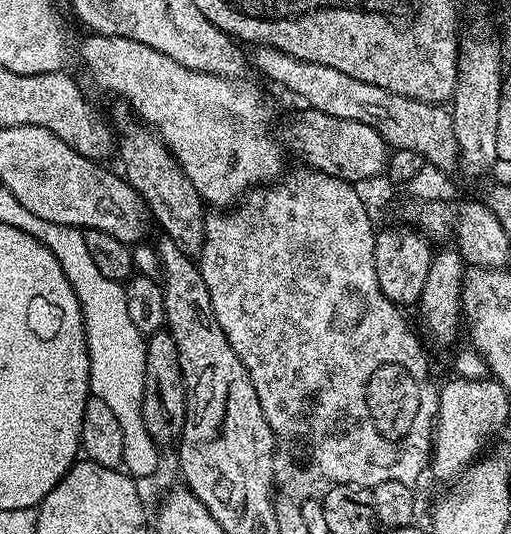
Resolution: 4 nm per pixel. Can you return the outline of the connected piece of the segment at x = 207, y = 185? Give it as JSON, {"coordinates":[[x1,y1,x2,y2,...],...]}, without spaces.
{"coordinates":[[90,36,82,46,82,62,87,72,104,89,123,98,135,110,133,113,161,138,171,156,180,164,184,176,192,180,192,188,196,188,207,207,233,207,255,186,269,184,283,173,284,150,279,139,270,135,270,110,261,92,249,86,246,80,221,78,215,74,189,70,184,68,184,64,176,64,172,56,164,56,164,52,148,48,148,44,127,38]]}

